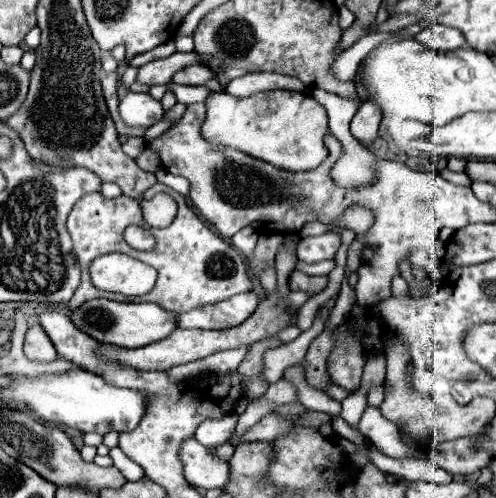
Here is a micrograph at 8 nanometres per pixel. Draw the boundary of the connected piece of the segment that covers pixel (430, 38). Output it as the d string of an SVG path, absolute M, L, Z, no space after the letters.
M432 23L426 29L422 29L416 35L416 39L420 39L422 45L426 45L430 49L436 49L436 51L448 51L448 49L456 49L456 47L466 45L462 31L440 25L440 23Z

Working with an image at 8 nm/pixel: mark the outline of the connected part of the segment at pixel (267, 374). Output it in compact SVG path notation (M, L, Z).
M314 319L312 327L308 331L304 331L300 337L296 337L292 343L286 343L286 345L280 345L276 349L270 349L264 357L264 379L268 383L276 383L284 371L296 363L300 363L300 359L304 359L306 351L308 351L308 345L312 343L312 339L316 335L320 335L320 331L324 329L324 321L320 319Z

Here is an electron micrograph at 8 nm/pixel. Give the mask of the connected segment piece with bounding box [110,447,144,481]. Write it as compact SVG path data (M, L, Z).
M118 447L110 449L110 457L114 461L114 465L122 471L122 475L128 479L128 481L138 481L144 477L144 469L140 465L136 465L134 461L130 461Z

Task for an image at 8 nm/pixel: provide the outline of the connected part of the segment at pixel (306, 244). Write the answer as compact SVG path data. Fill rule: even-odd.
M328 231L318 237L304 237L298 243L298 261L304 263L318 263L324 259L334 259L338 247L340 247L340 233Z

